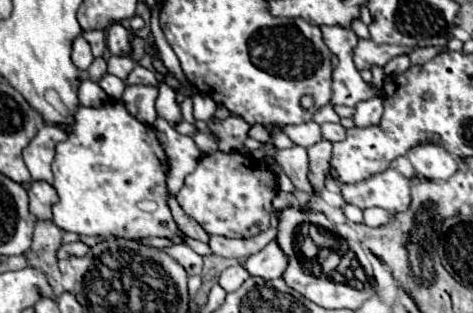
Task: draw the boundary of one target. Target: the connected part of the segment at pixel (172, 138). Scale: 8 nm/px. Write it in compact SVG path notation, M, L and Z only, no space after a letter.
M156 118L152 126L156 128L158 140L162 142L162 148L166 150L168 156L168 174L166 174L168 192L176 196L178 190L184 186L184 178L196 170L196 164L202 154L192 138L176 132L164 118Z

